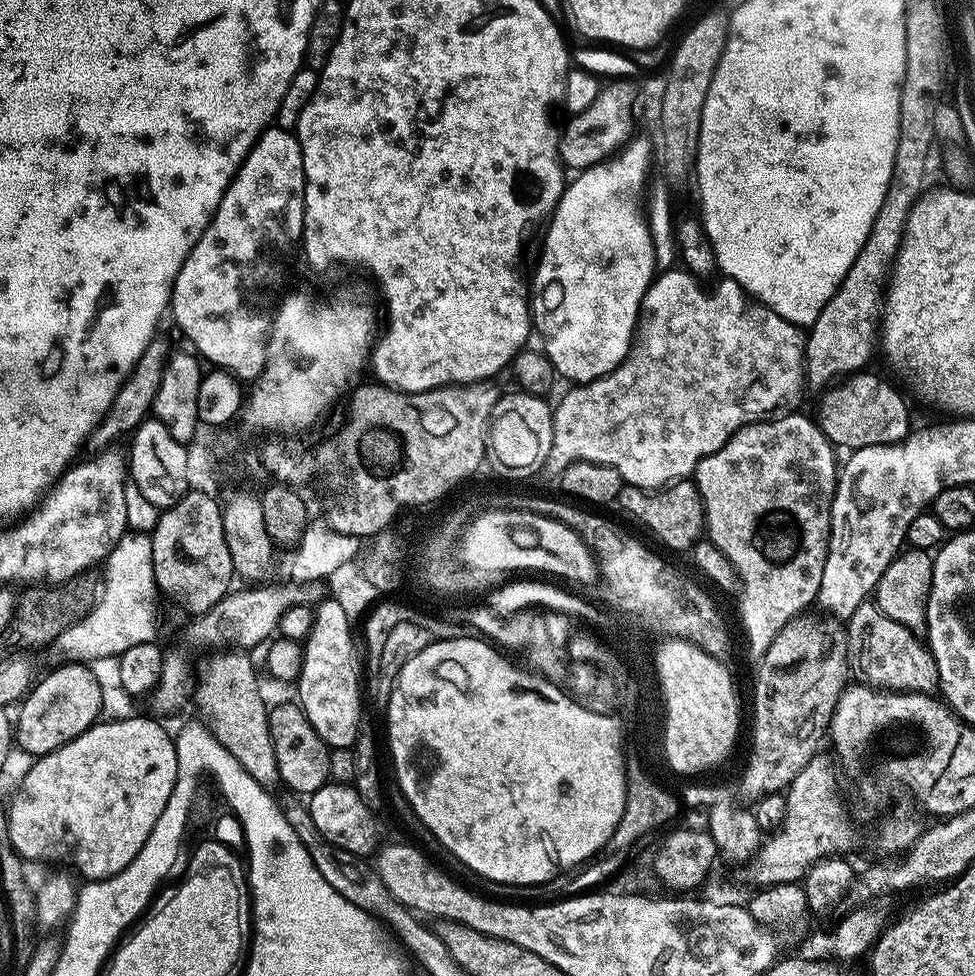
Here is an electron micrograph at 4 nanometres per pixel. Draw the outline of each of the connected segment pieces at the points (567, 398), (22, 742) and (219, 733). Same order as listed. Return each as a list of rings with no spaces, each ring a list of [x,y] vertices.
[[[684,268],[678,270],[668,270],[649,284],[647,294],[644,295],[643,307],[646,315],[643,317],[642,327],[638,332],[638,343],[627,359],[602,378],[591,380],[588,384],[569,387],[570,390],[561,398],[560,405],[558,403],[555,405],[552,414],[552,445],[546,465],[547,471],[559,474],[571,464],[585,460],[595,464],[610,465],[614,470],[618,470],[621,481],[625,485],[659,490],[667,485],[675,484],[678,480],[691,477],[702,458],[717,452],[739,428],[744,428],[747,424],[759,424],[761,420],[771,417],[777,411],[775,408],[779,404],[784,407],[781,408],[784,410],[795,409],[792,407],[800,400],[800,387],[803,389],[806,384],[804,374],[805,337],[802,335],[801,329],[786,318],[766,314],[764,305],[751,300],[744,289],[738,286],[733,279],[721,277],[721,281],[708,292],[707,288],[703,286],[705,283],[695,273]]]
[[[77,662],[69,663],[67,666],[69,668],[58,668],[49,676],[44,678],[42,676],[19,705],[19,708],[21,707],[20,717],[15,717],[14,720],[14,740],[18,748],[24,752],[29,752],[29,757],[39,758],[58,750],[66,742],[78,738],[85,730],[101,719],[102,692],[98,682],[95,681],[91,667]]]
[[[240,651],[237,656],[232,656],[232,716],[207,716],[203,720],[209,732],[213,733],[219,742],[254,778],[258,783],[272,786],[280,780],[278,766],[274,758],[274,746],[268,729],[269,705],[264,704],[264,696],[260,693],[260,680],[256,677],[257,665],[251,655]]]

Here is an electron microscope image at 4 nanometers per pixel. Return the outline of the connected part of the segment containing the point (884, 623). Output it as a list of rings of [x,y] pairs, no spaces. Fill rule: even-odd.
[[[865,602],[858,606],[858,610],[854,610],[854,614],[846,622],[848,633],[844,636],[844,648],[848,651],[846,655],[847,667],[857,672],[861,681],[867,682],[869,685],[875,686],[880,690],[905,690],[907,692],[923,692],[932,694],[937,691],[937,670],[936,663],[932,657],[932,653],[928,651],[925,641],[920,640],[915,631],[906,626],[902,626],[902,622],[894,622],[894,618],[886,618],[886,614],[882,614],[882,610],[877,608],[875,603]]]

